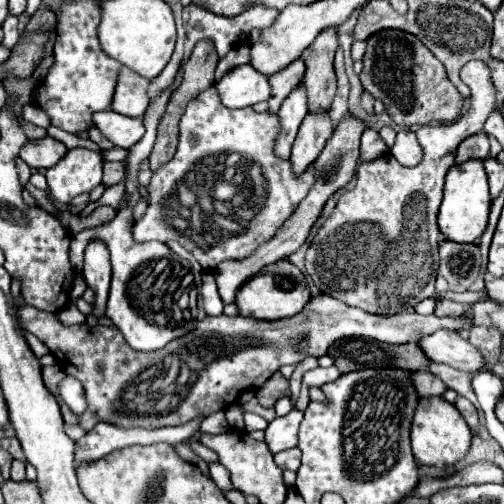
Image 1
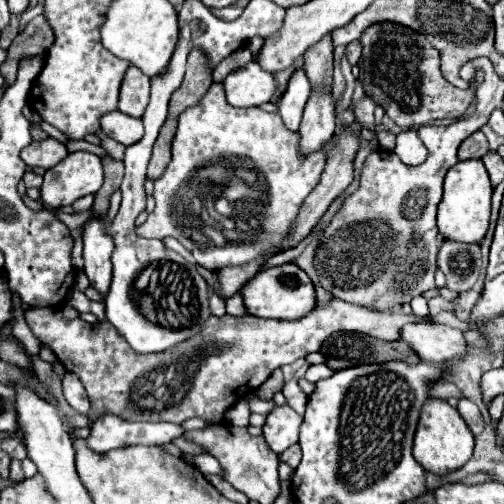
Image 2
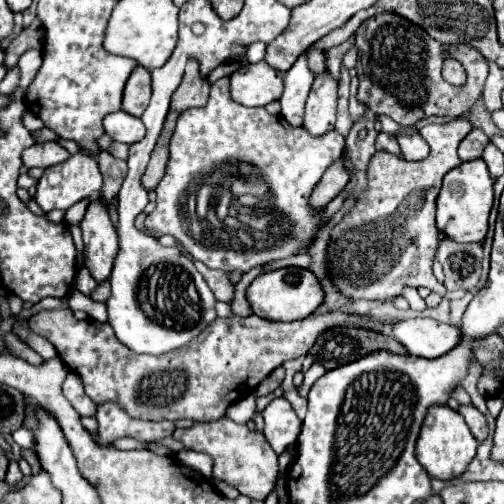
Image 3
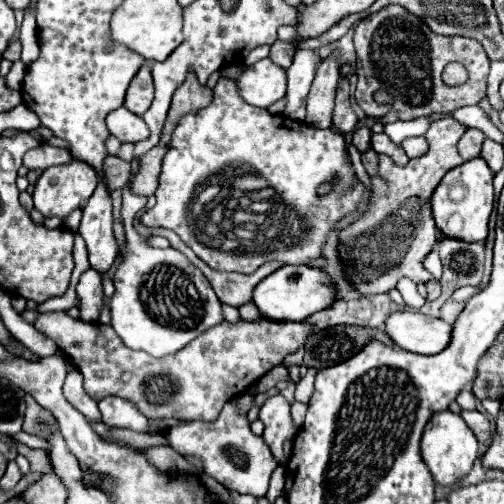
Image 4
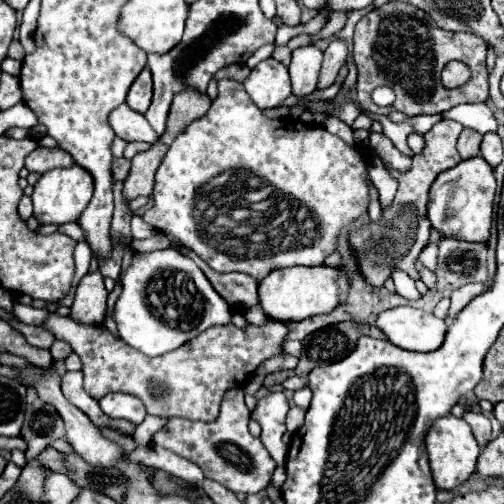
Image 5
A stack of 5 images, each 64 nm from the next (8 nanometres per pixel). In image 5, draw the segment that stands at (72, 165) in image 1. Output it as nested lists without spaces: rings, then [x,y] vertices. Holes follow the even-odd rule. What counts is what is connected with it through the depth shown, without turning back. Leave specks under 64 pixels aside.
[[[74,164],[72,168],[52,168],[50,172],[44,172],[34,186],[34,194],[32,194],[34,216],[40,220],[40,224],[74,222],[88,206],[92,192],[94,192],[94,180],[90,172],[86,172],[82,166]]]

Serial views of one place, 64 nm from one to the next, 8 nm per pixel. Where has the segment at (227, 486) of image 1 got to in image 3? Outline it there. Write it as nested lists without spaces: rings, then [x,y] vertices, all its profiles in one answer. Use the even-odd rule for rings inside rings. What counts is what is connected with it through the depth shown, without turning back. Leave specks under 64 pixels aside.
[[[182,450],[182,452],[178,452],[178,460],[184,466],[190,466],[190,468],[198,470],[206,478],[212,478],[212,458],[208,454],[192,452],[192,450]]]

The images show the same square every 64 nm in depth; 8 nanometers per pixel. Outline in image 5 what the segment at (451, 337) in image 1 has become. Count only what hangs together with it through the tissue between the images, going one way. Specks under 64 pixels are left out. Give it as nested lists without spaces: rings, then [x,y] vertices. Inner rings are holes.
[[[412,306],[382,312],[376,320],[376,326],[392,344],[414,352],[434,352],[442,346],[448,330],[444,320]]]

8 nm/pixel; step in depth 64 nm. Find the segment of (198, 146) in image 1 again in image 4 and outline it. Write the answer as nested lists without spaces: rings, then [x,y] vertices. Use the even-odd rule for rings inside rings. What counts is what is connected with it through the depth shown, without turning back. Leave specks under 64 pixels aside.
[[[220,78],[218,84],[214,86],[212,90],[214,98],[210,102],[210,106],[198,110],[198,112],[190,112],[186,114],[180,124],[176,126],[174,134],[172,134],[172,142],[170,142],[170,148],[168,148],[168,154],[164,156],[164,164],[162,164],[162,174],[160,174],[160,186],[156,190],[156,206],[146,212],[142,218],[144,226],[160,226],[160,228],[168,228],[168,230],[174,230],[182,242],[186,246],[190,246],[194,250],[194,254],[204,260],[210,268],[214,270],[226,270],[226,272],[240,272],[240,274],[252,274],[258,266],[262,266],[266,260],[280,260],[280,262],[286,262],[286,264],[308,264],[310,260],[316,260],[320,256],[320,250],[326,242],[326,236],[328,232],[332,230],[332,226],[346,214],[354,212],[356,206],[360,204],[362,200],[362,192],[364,192],[364,186],[362,182],[356,178],[354,174],[354,168],[352,168],[352,162],[348,160],[348,154],[346,154],[346,148],[344,148],[344,136],[336,130],[316,130],[316,128],[308,128],[308,124],[302,124],[302,122],[294,122],[294,120],[288,120],[284,114],[278,114],[278,116],[272,116],[268,110],[264,108],[256,108],[256,106],[250,106],[250,104],[244,104],[244,100],[240,100],[240,94],[236,92],[236,84],[234,80],[230,78]],[[336,178],[336,184],[334,184],[334,192],[330,192],[328,196],[324,198],[318,198],[316,190],[320,184],[328,182]],[[204,222],[212,222],[210,226],[216,226],[218,234],[222,238],[214,238],[210,240],[206,236],[206,226]]]

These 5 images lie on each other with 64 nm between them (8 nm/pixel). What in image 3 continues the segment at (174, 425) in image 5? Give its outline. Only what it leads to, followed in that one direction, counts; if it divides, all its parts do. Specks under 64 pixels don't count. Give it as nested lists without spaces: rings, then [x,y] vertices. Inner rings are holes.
[[[220,418],[218,422],[196,424],[192,428],[178,428],[174,438],[180,440],[186,450],[206,452],[214,458],[214,476],[234,486],[240,494],[250,496],[252,500],[266,500],[276,486],[278,478],[278,454],[270,448],[262,432],[250,432],[248,426],[236,424],[230,418]]]

